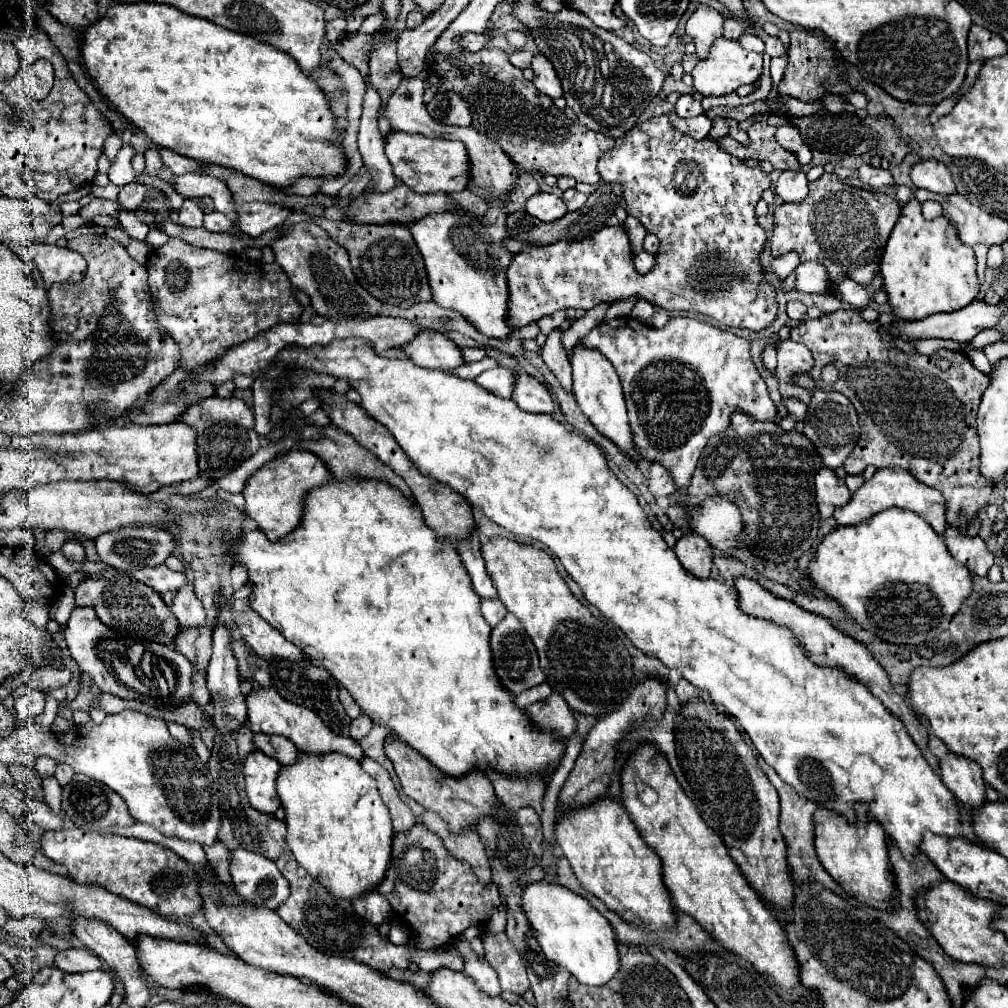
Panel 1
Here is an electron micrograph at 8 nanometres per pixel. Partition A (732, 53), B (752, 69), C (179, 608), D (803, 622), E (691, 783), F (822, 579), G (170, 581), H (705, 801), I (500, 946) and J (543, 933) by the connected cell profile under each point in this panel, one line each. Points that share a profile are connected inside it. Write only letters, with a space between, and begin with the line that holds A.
A B
C
D
E H
F
G
I
J

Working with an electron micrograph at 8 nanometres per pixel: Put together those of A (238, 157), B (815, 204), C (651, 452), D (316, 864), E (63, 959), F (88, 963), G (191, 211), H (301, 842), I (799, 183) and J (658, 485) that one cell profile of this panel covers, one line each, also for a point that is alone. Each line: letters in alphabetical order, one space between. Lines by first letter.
A
B
C
D H
E F
G
I
J

